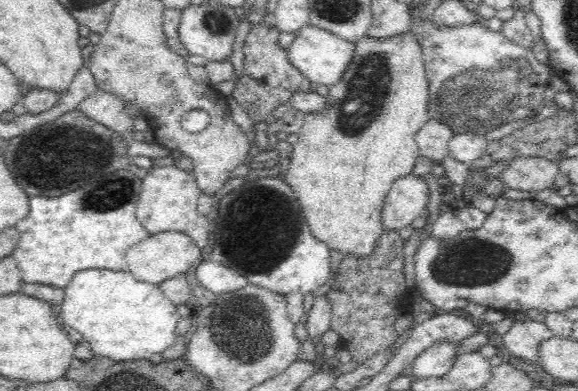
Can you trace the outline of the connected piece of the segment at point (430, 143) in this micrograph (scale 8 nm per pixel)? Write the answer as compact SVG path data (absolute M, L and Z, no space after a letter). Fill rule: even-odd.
M428 119L428 122L419 130L416 143L419 156L432 160L436 165L449 155L450 139L454 131L443 122Z

